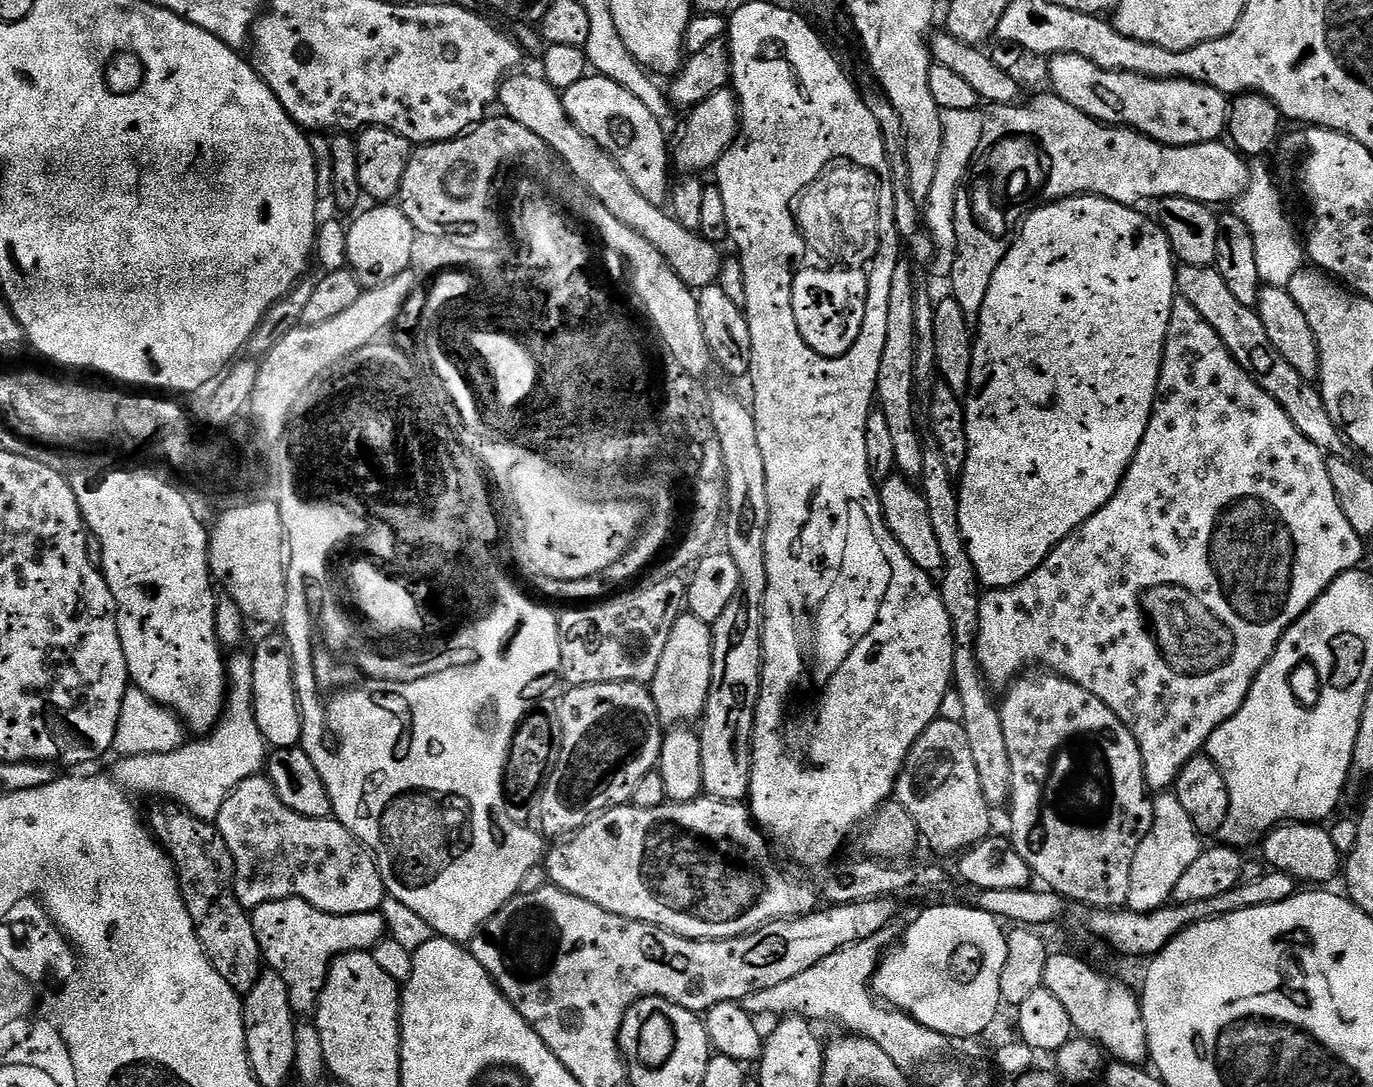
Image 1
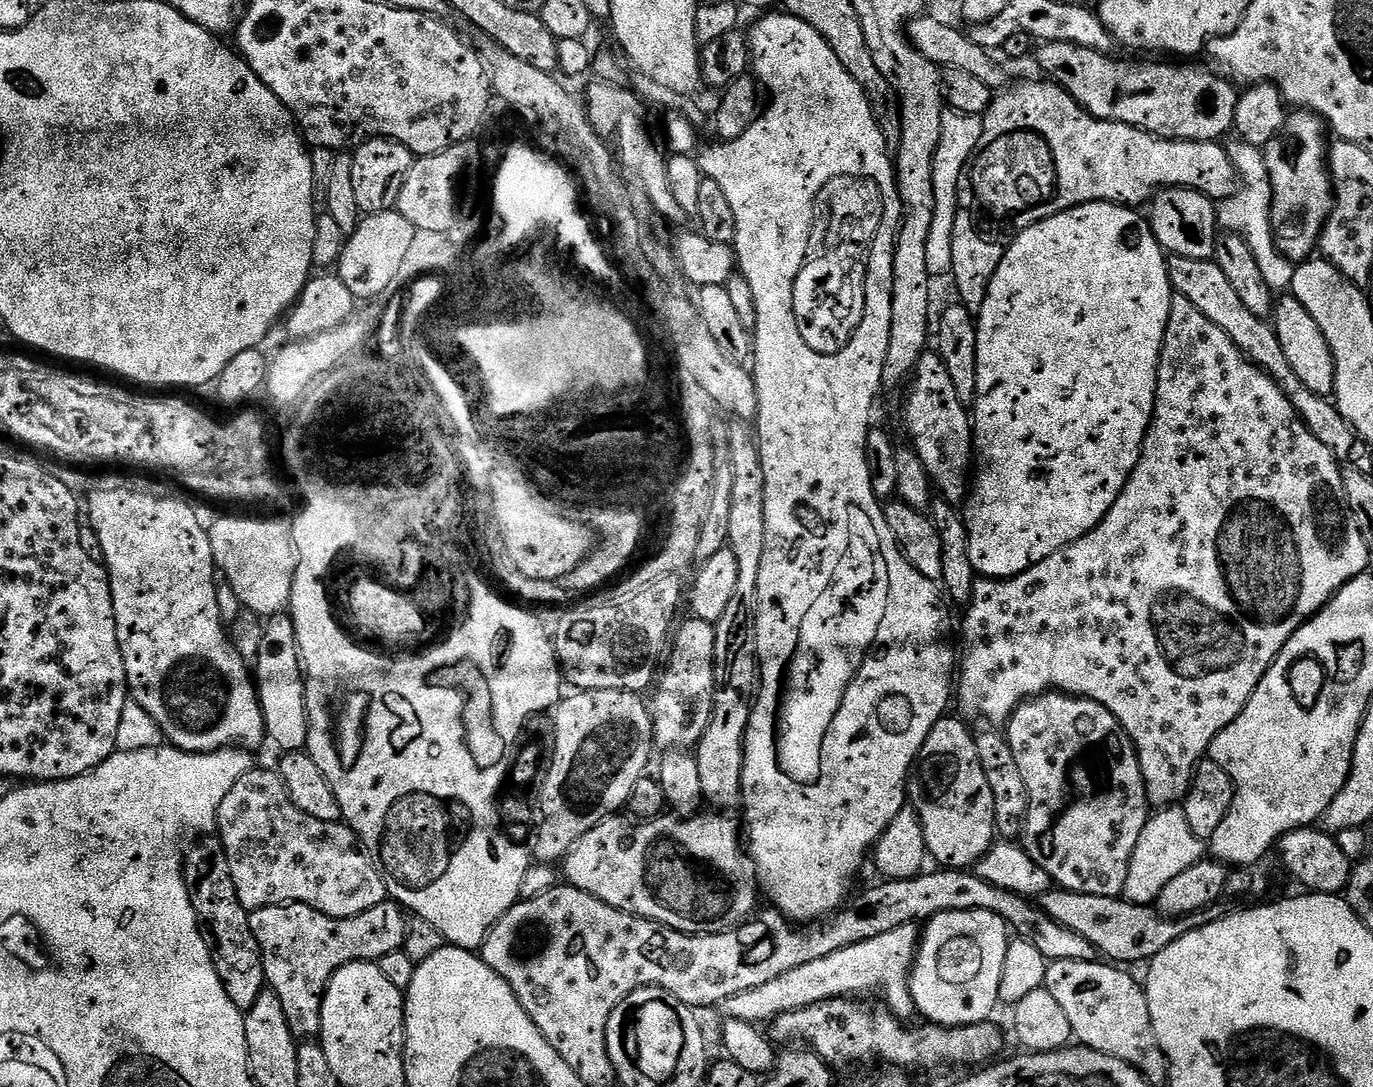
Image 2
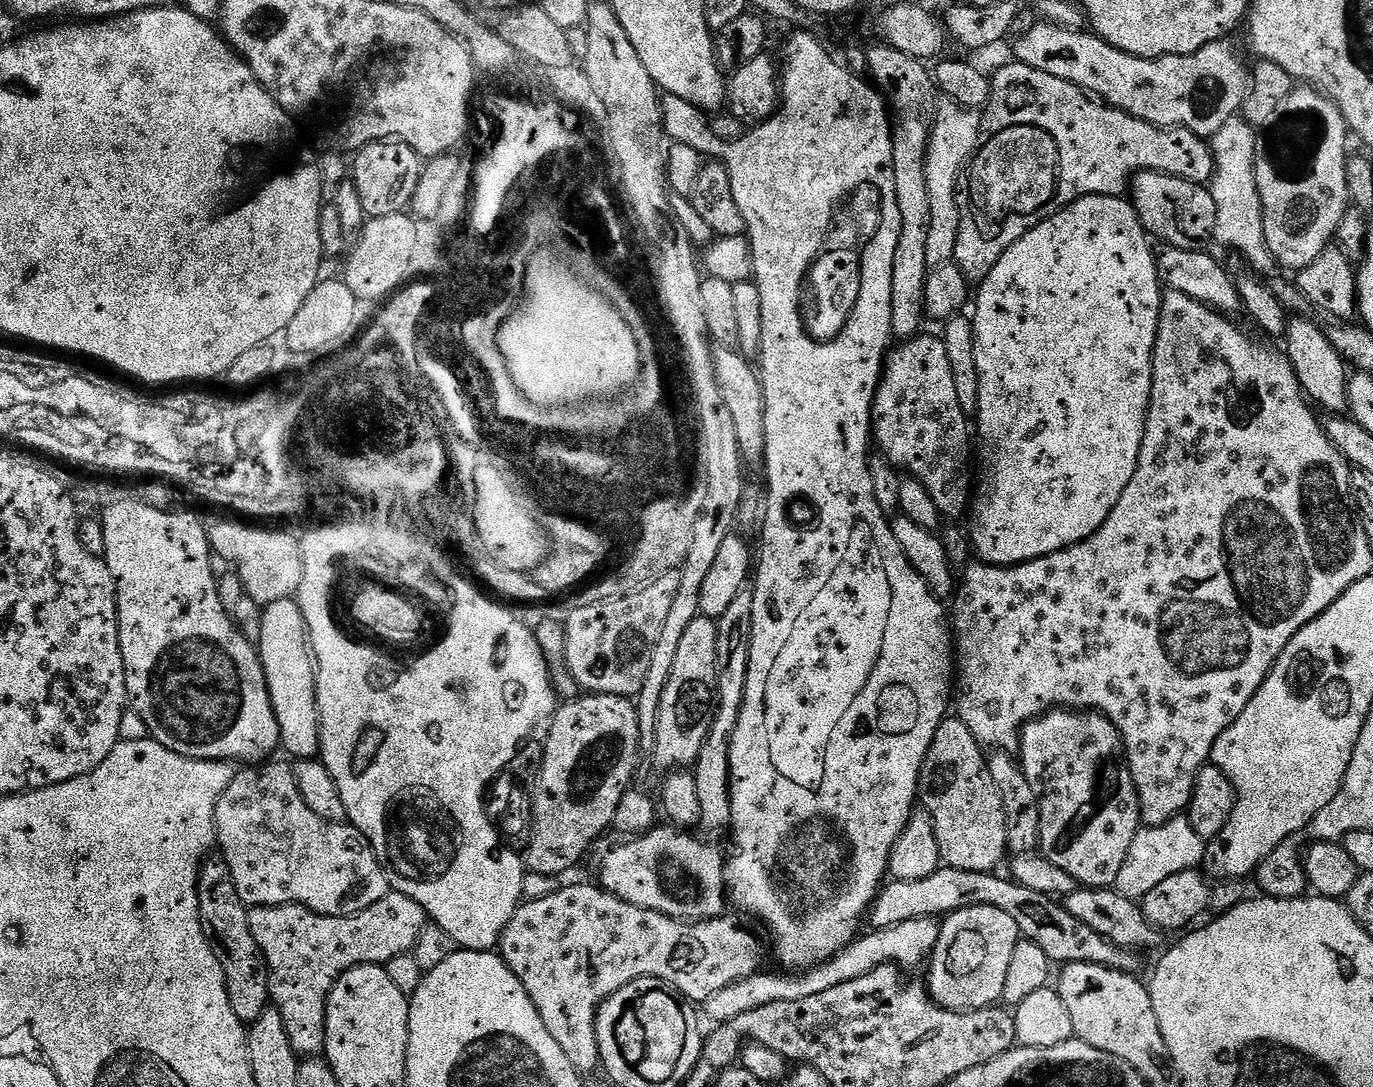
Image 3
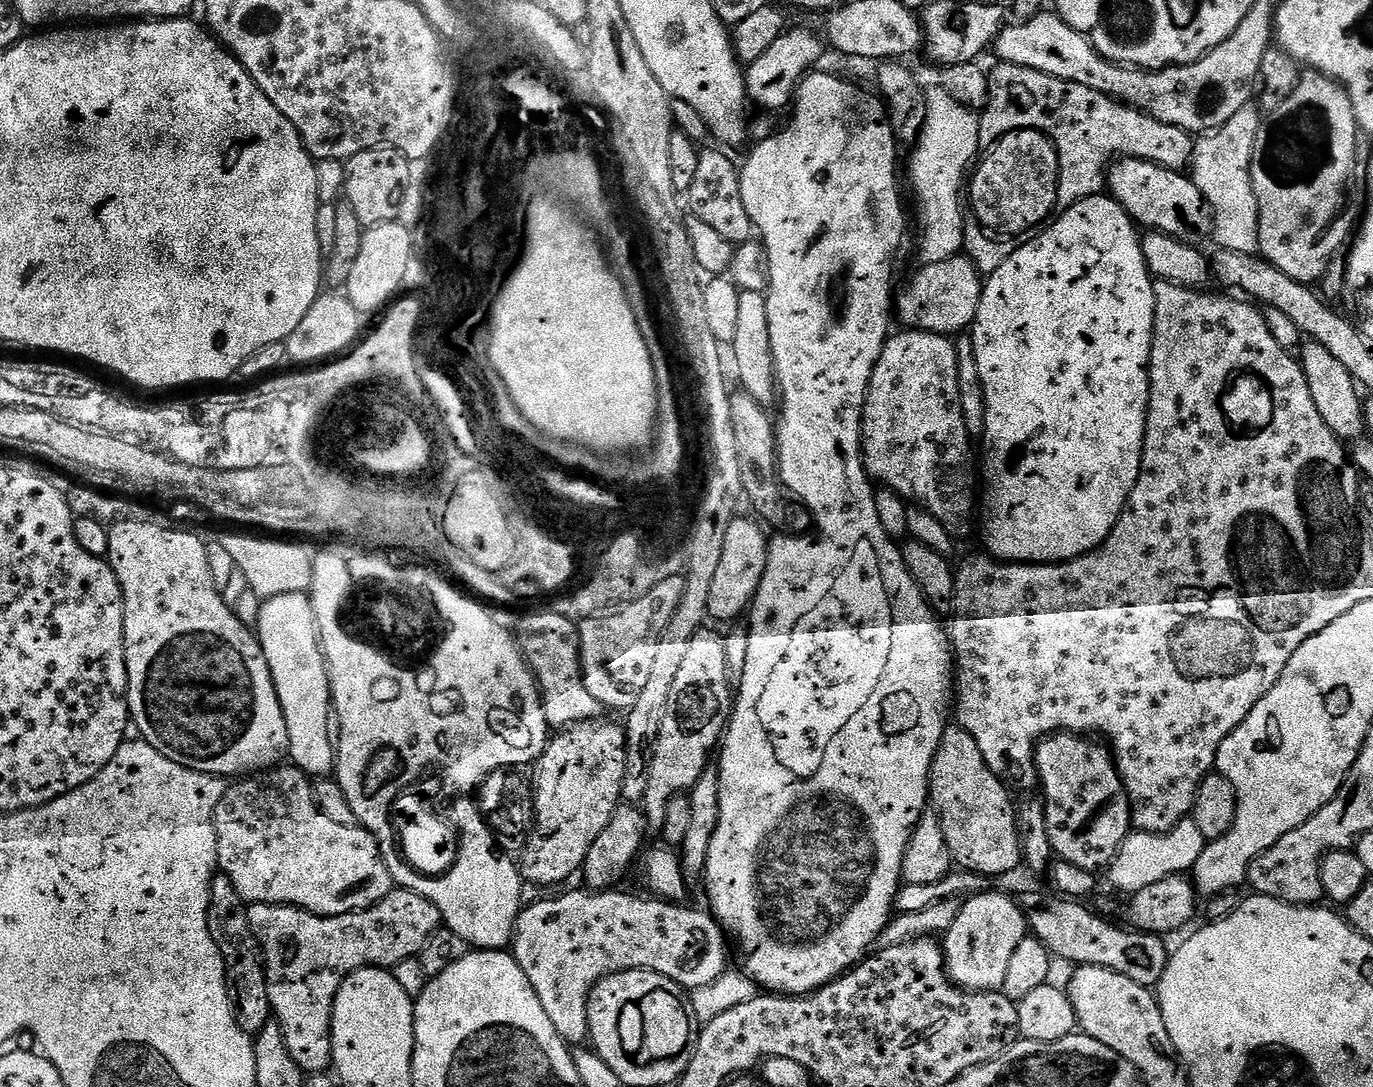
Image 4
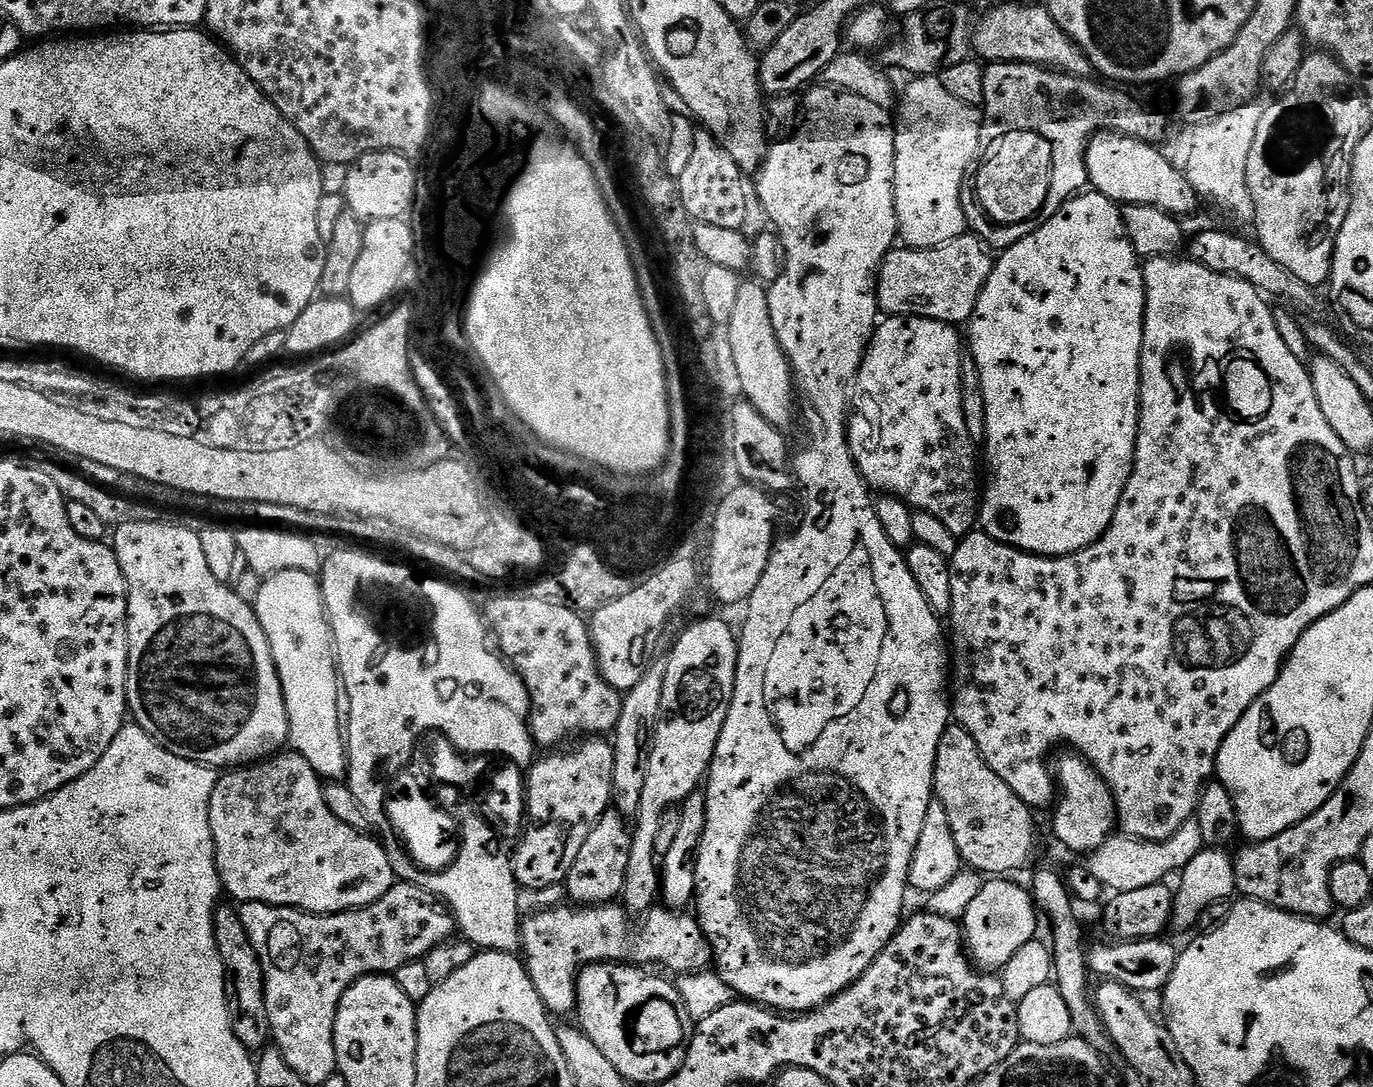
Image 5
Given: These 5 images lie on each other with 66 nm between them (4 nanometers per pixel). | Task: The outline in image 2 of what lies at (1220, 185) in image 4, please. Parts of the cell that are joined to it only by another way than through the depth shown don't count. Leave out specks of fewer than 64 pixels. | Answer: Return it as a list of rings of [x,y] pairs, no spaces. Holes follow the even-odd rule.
[[[1243,142],[1229,143],[1227,145],[1228,154],[1232,158],[1232,164],[1236,168],[1238,177],[1238,187],[1227,200],[1223,201],[1218,208],[1218,224],[1221,229],[1238,234],[1242,238],[1242,242],[1246,242],[1246,246],[1250,246],[1250,250],[1254,254],[1254,259],[1258,261],[1258,270],[1262,270],[1262,279],[1266,281],[1266,286],[1272,288],[1273,293],[1284,294],[1291,289],[1292,279],[1294,278],[1294,270],[1296,264],[1286,259],[1278,250],[1276,239],[1272,233],[1272,187],[1270,186],[1270,174],[1266,170],[1266,158],[1263,151],[1255,148],[1253,144]]]

